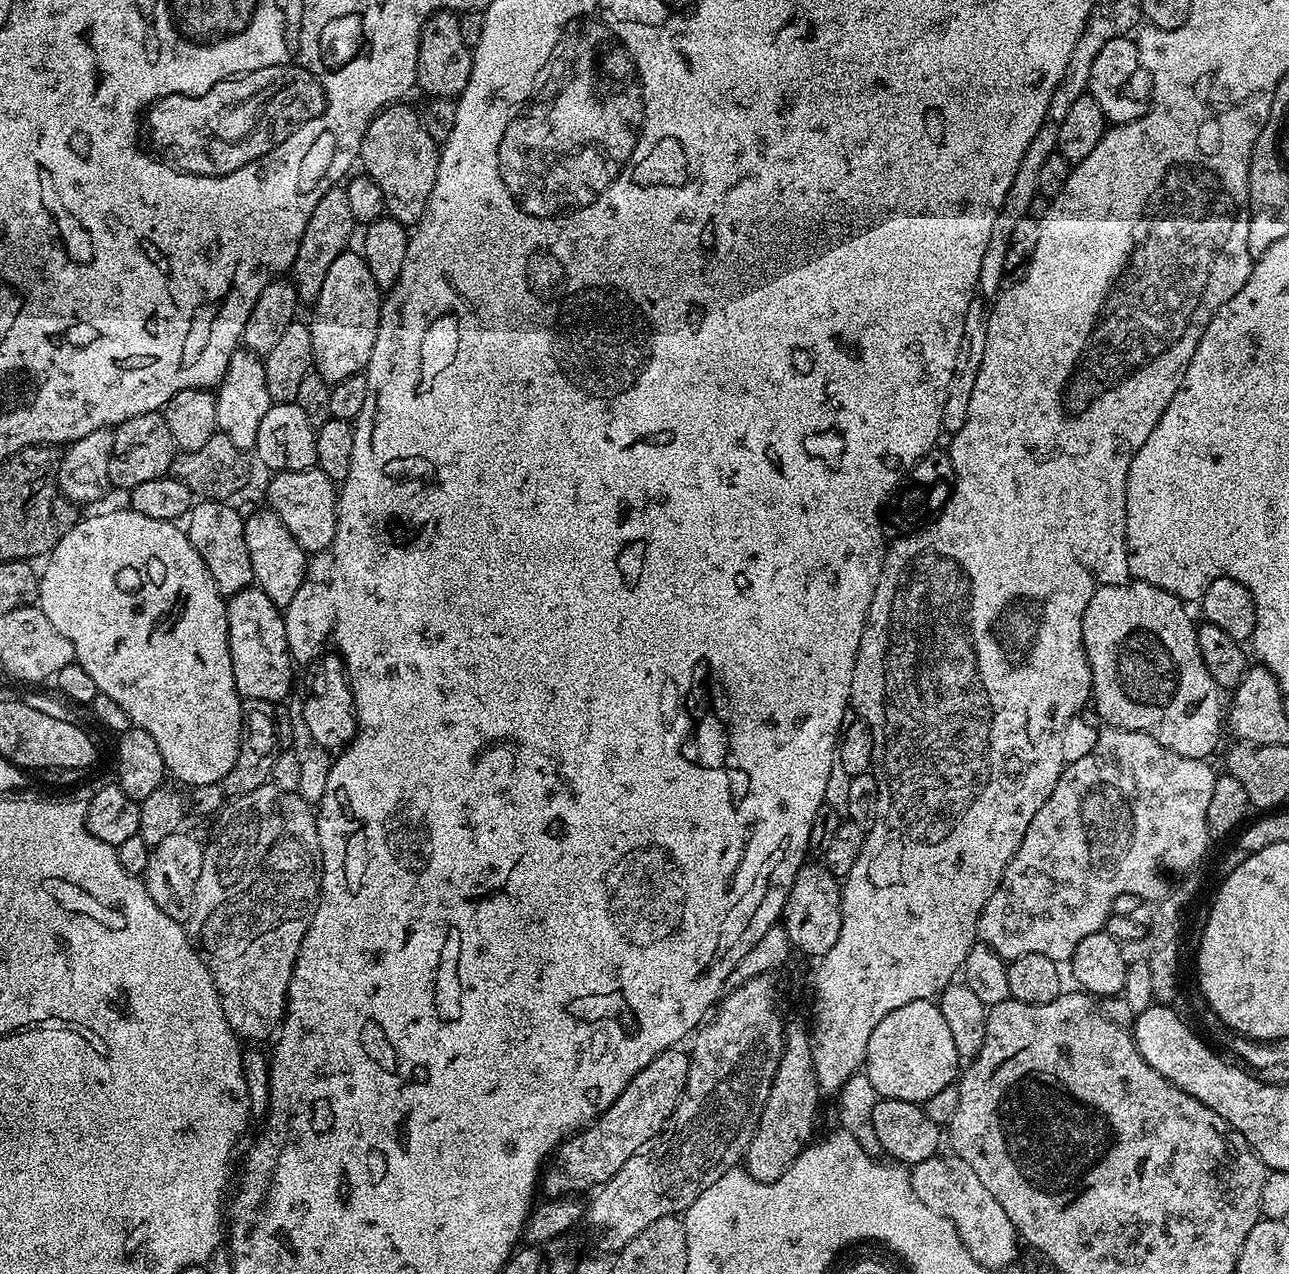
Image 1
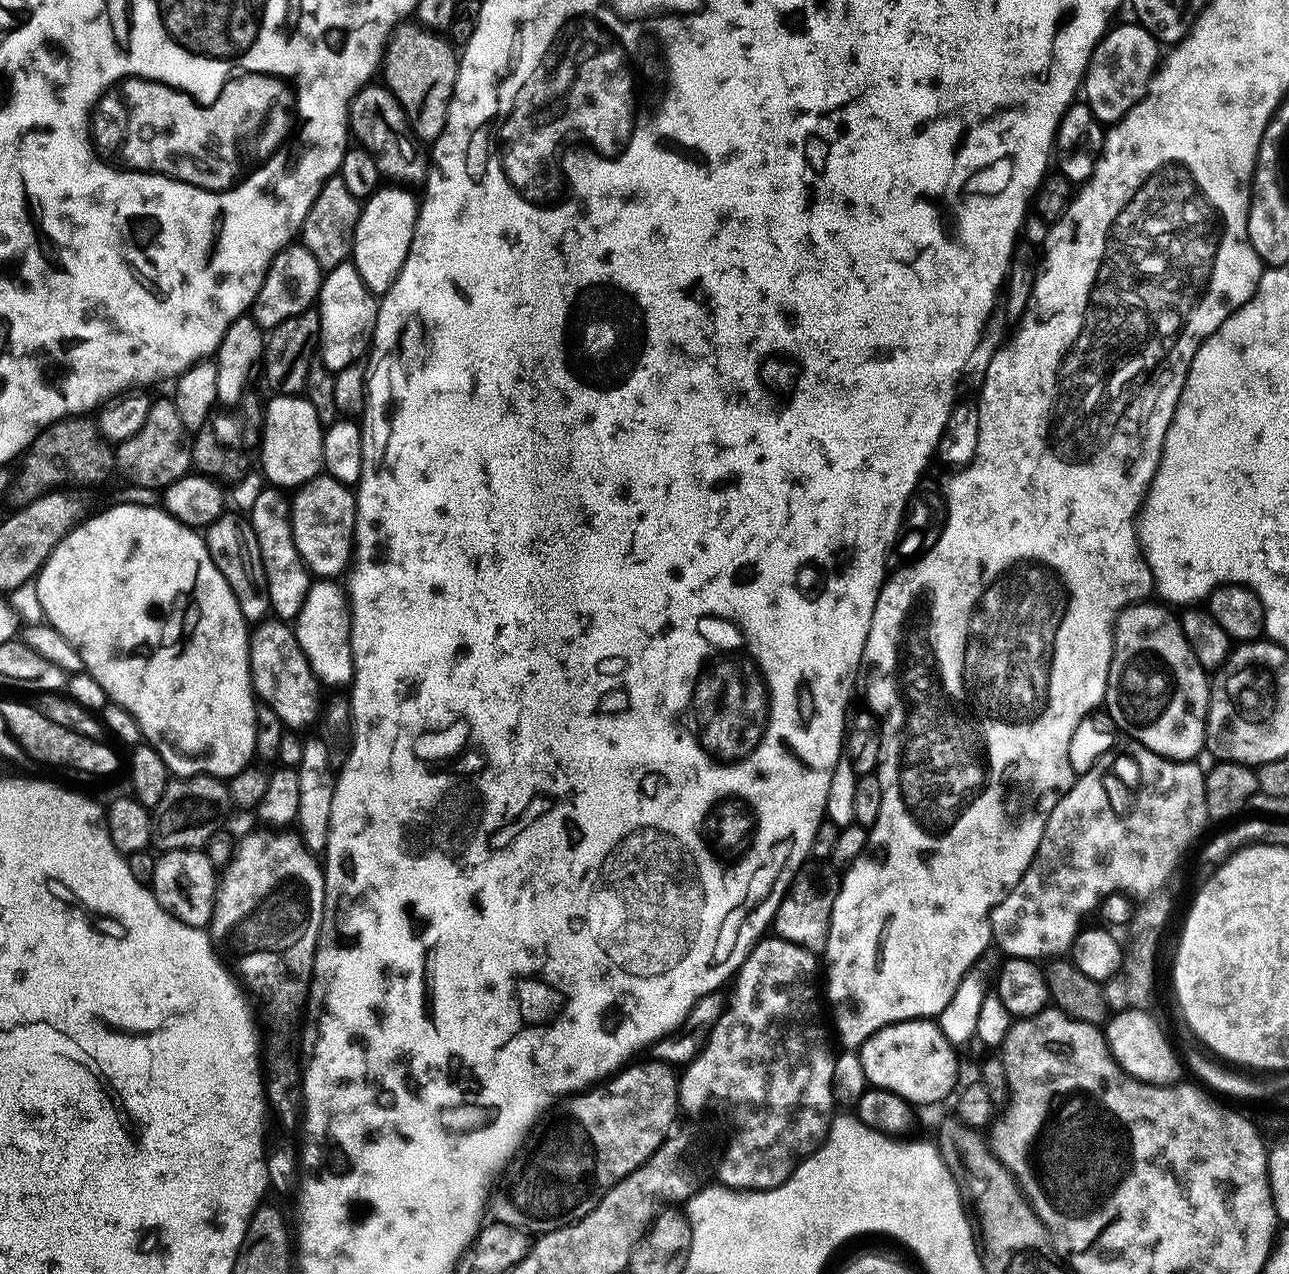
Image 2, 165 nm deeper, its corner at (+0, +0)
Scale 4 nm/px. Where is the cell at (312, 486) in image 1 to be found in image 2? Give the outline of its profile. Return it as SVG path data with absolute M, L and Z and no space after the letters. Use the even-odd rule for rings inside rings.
M327 474L315 476L310 482L300 485L291 497L292 533L298 546L298 554L304 559L309 573L316 578L336 578L339 572L349 567L354 555L356 538L356 498L353 489L347 484L338 482Z

